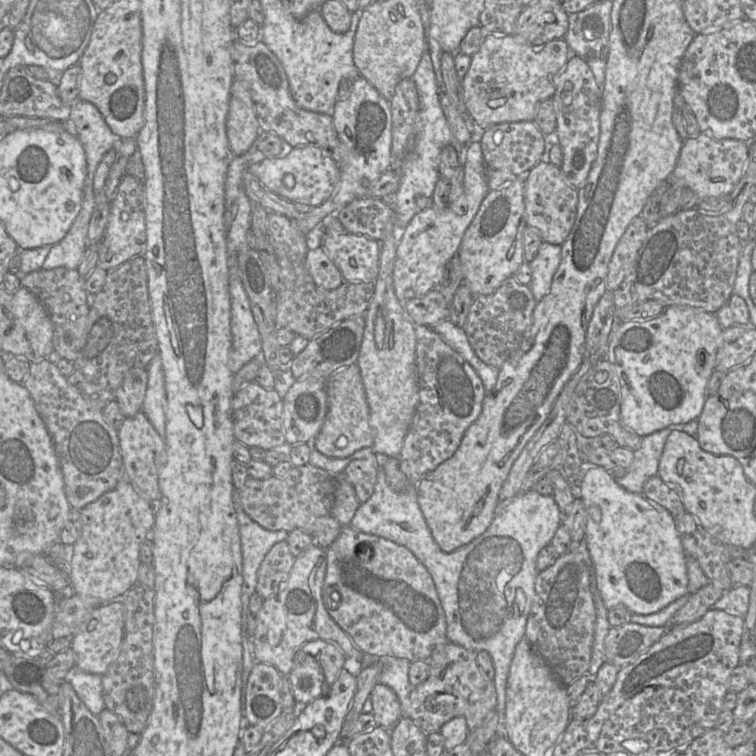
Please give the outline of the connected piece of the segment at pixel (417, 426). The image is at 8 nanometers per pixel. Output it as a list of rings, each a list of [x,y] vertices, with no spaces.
[[[415,325],[419,402],[398,456],[409,481],[418,482],[457,451],[468,427],[479,417],[487,393],[475,369],[430,326]]]

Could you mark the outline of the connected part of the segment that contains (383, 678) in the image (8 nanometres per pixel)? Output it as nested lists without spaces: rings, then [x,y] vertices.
[[[364,654],[361,660],[362,667],[378,661],[381,665],[379,683],[391,688],[397,695],[404,714],[409,712],[409,695],[412,685],[409,682],[410,661],[396,657],[376,657]]]

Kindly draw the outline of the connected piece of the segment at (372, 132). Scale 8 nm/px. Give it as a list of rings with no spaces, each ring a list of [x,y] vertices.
[[[358,77],[352,81],[349,97],[336,102],[332,119],[338,137],[345,146],[345,161],[340,163],[340,178],[333,194],[298,219],[292,219],[295,226],[305,234],[325,216],[336,213],[354,200],[367,197],[372,184],[393,164],[389,101],[365,78]]]

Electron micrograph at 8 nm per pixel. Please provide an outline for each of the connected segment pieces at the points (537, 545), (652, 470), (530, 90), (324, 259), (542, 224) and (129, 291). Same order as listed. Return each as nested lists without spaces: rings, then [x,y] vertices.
[[[379,466],[377,481],[370,498],[359,505],[348,525],[354,530],[383,537],[410,550],[431,575],[445,613],[448,642],[475,652],[486,651],[492,658],[493,678],[497,693],[496,711],[499,716],[498,734],[504,736],[506,684],[516,645],[525,637],[526,624],[535,596],[538,575],[536,560],[540,550],[548,546],[561,526],[562,512],[552,496],[541,495],[533,489],[498,503],[494,518],[487,530],[453,552],[447,553],[435,542],[417,501],[415,483],[403,492],[394,491],[387,483]]]
[[[672,424],[643,436],[640,447],[633,451],[633,462],[627,468],[626,475],[617,477],[617,474],[612,469],[612,472],[616,476],[615,482],[629,492],[642,494],[645,482],[650,477],[657,475],[666,439],[674,430],[683,430],[683,425]]]
[[[487,34],[461,79],[465,106],[478,130],[504,122],[533,121],[537,105],[553,96],[555,78],[570,56],[563,38],[533,45],[512,34]]]
[[[322,247],[308,250],[305,268],[314,282],[325,289],[336,289],[344,282],[335,263]]]
[[[539,162],[525,175],[524,221],[534,228],[543,242],[561,245],[569,235],[577,214],[578,189],[564,179],[560,167]]]
[[[137,256],[118,268],[108,271],[102,290],[90,295],[86,328],[78,343],[78,355],[72,361],[76,371],[66,376],[66,379],[70,385],[77,387],[89,405],[102,409],[115,399],[126,373],[132,368],[146,368],[157,354],[159,354],[159,346],[152,319],[146,263],[143,256]]]

